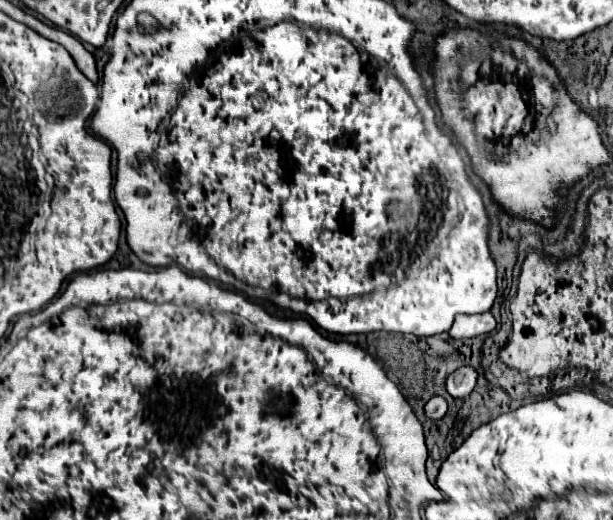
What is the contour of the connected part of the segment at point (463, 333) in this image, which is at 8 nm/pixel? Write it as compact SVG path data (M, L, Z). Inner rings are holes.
M492 312L472 314L472 316L458 314L448 334L452 338L472 338L480 334L490 334L494 328L496 328L496 318L492 316Z

